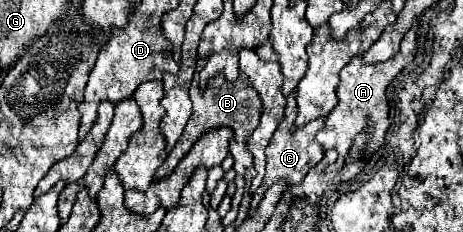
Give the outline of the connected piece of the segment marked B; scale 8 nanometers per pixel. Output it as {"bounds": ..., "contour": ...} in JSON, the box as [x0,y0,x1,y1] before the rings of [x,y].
{"bounds":[155,69,263,183],"contour":[[[197,69],[195,81],[191,83],[189,97],[193,101],[191,119],[189,119],[181,139],[175,143],[175,147],[171,149],[171,153],[167,155],[163,165],[157,169],[155,179],[163,179],[165,175],[169,175],[203,133],[207,133],[213,127],[233,127],[235,135],[231,137],[231,155],[235,159],[235,171],[239,175],[243,175],[247,183],[251,183],[251,179],[255,177],[255,169],[253,169],[253,155],[247,149],[247,139],[259,125],[259,115],[263,113],[263,103],[259,103],[259,93],[255,91],[255,87],[251,87],[251,83],[247,83],[247,79],[243,79],[243,73],[241,73],[239,79],[235,79],[235,83],[227,83],[227,79],[223,79],[223,75],[215,75],[215,79],[211,79],[211,83],[205,89],[201,89],[199,87],[199,69]]]}

